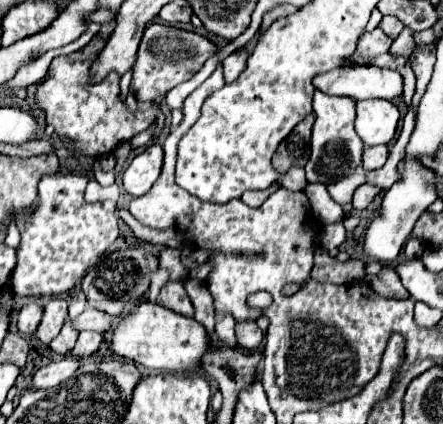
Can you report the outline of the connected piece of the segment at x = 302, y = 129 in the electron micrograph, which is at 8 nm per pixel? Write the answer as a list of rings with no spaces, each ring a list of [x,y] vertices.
[[[309,114],[303,122],[295,126],[295,130],[281,142],[273,156],[273,168],[279,174],[285,174],[293,166],[305,166],[309,160],[309,146],[311,146],[311,126],[313,126],[315,116]]]

